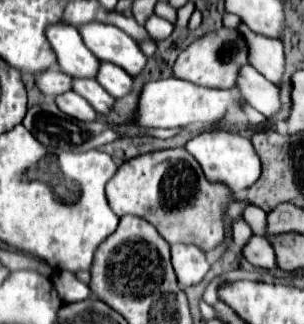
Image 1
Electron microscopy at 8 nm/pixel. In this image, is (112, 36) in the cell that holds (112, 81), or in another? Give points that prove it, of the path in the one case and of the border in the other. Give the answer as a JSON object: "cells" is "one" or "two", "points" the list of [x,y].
{"cells":"two","points":[[102,62],[114,63],[115,65],[122,67],[129,75],[131,75],[131,77],[134,78]]}

